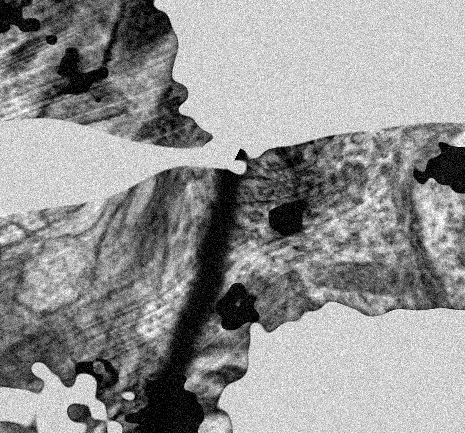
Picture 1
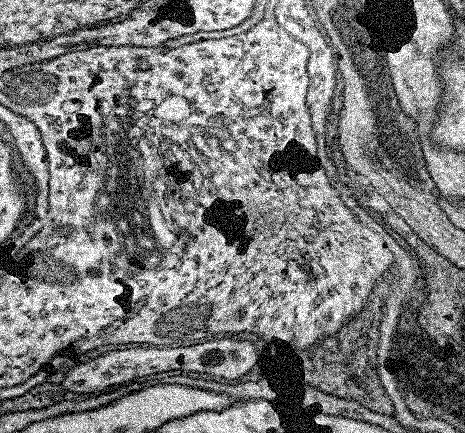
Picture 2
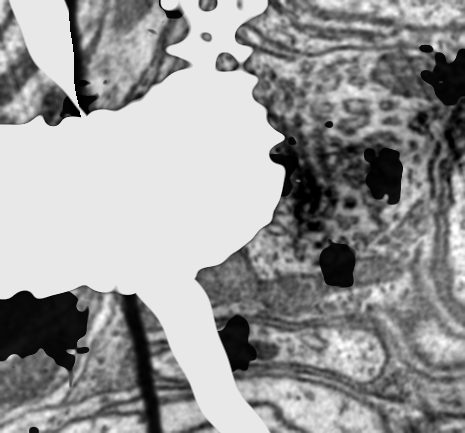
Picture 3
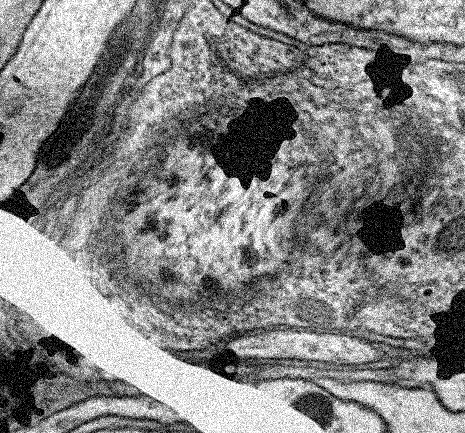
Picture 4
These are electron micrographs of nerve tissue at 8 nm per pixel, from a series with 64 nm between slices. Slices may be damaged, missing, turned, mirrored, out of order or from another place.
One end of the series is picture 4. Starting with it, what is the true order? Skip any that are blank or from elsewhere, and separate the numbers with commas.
4, 2, 1, 3

